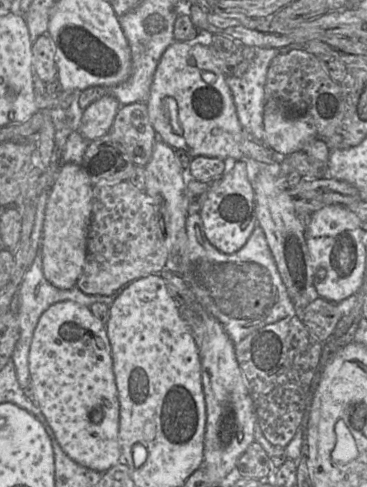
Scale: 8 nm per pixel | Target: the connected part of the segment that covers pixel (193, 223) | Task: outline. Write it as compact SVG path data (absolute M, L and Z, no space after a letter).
M199 213L188 215L186 233L187 242L180 255L170 255L164 269L178 272L184 278L204 309L222 324L234 344L259 328L297 315L297 309L281 278L262 228L256 226L245 245L232 254L220 252L209 242Z

